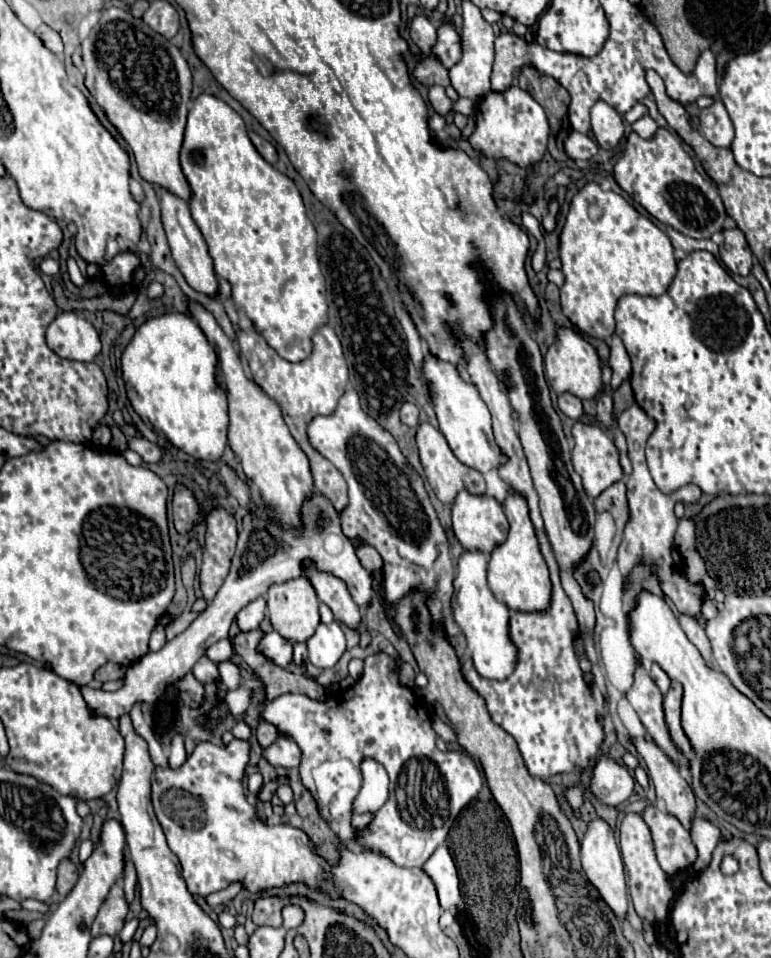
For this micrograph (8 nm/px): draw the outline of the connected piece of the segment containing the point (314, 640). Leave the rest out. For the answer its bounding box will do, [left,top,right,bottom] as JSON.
[306,621,346,669]

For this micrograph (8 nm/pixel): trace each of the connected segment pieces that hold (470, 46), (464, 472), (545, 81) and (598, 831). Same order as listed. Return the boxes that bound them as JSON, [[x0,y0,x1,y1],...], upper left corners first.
[[450,1,494,101],[416,423,486,503],[520,67,572,161],[580,817,628,921]]

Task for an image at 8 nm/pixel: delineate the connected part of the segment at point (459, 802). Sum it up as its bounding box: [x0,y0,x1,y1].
[260,651,482,867]

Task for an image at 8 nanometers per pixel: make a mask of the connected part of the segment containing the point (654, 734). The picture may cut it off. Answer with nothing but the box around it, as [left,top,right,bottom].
[626,661,688,767]

